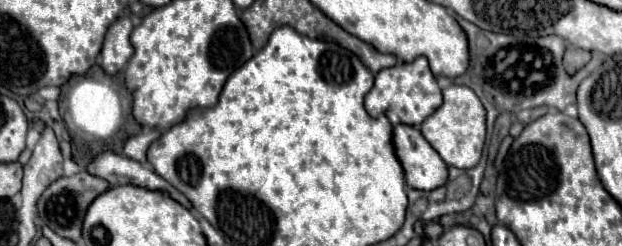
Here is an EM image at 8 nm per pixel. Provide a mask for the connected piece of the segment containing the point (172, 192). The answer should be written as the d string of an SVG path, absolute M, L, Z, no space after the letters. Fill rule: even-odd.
M106 151L106 153L98 155L86 169L90 173L110 181L110 185L130 183L130 185L138 185L138 187L144 187L144 189L152 189L152 191L164 191L172 199L176 199L178 203L182 203L186 209L192 211L190 201L178 189L174 189L168 181L158 177L152 167L142 165L138 161L130 161L124 155L116 155L116 153Z

